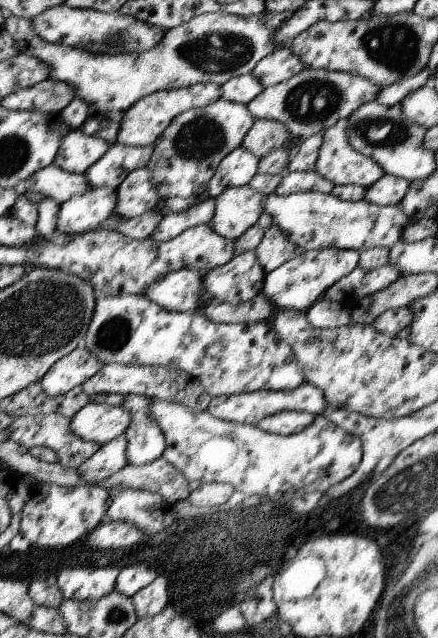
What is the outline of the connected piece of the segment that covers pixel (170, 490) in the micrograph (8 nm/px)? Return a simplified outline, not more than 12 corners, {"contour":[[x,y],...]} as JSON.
{"contour":[[163,456],[129,464],[91,486],[147,490],[173,505],[188,496],[186,478]]}

